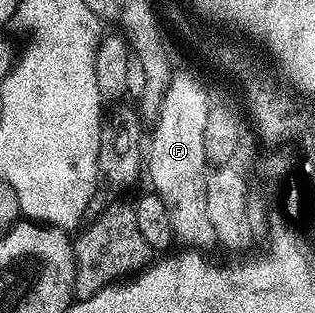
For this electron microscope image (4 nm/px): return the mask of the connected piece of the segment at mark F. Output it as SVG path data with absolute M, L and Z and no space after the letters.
M174 73L169 79L169 87L165 89L165 96L161 102L161 109L157 117L157 131L153 139L147 142L147 182L151 185L152 193L161 197L163 204L167 204L167 212L171 216L171 228L174 239L182 242L185 248L203 248L199 246L218 245L215 228L211 228L211 220L207 216L207 163L204 154L204 133L207 127L208 114L211 109L209 94L189 74Z

